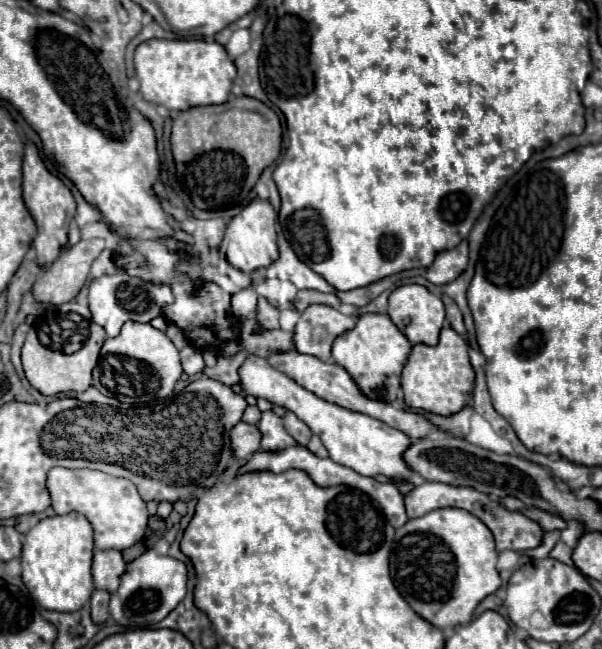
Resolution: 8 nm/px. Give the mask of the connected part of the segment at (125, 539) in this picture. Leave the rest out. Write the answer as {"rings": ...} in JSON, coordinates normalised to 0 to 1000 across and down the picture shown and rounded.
{"rings":[[[90,720],[80,729],[80,757],[86,766],[86,784],[96,794],[130,787],[146,797],[156,812],[156,840],[159,846],[196,846],[206,849],[236,834],[246,812],[243,775],[233,769],[226,747],[209,738],[193,738],[166,726],[140,723],[106,723]]]}

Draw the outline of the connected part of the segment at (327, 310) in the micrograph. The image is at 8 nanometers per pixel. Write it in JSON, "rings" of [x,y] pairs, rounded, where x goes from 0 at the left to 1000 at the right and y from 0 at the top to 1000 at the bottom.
{"rings":[[[512,470],[488,507],[488,535],[538,559],[551,556],[551,525],[591,501],[588,488],[568,485],[545,470]]]}

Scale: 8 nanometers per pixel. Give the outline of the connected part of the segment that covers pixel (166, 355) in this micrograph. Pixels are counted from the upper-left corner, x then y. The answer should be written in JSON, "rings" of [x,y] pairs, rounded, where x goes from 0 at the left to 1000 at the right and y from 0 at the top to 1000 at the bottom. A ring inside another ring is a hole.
{"rings":[[[213,495],[196,519],[173,525],[166,556],[153,578],[153,593],[176,612],[189,612],[216,624],[239,624],[256,615],[279,612],[299,578],[302,562],[289,529],[249,498]]]}

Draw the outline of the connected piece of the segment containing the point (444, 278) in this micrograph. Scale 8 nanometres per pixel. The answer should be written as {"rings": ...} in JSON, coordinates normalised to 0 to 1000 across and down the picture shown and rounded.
{"rings":[[[771,368],[761,381],[738,387],[724,396],[718,411],[708,414],[708,430],[721,439],[741,439],[754,433],[777,408],[777,371]]]}

